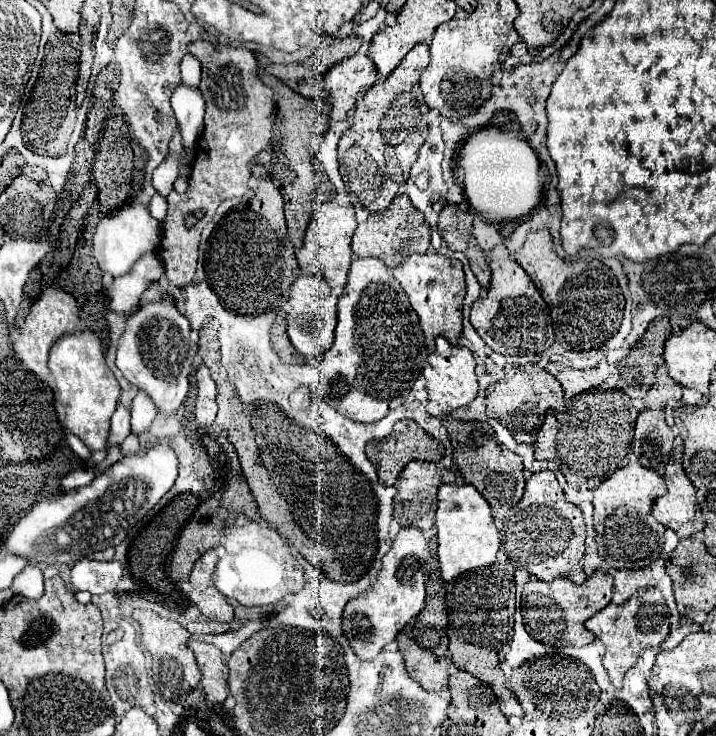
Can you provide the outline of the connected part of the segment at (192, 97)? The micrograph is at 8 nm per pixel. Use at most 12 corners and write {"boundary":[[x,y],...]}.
{"boundary":[[176,86],[172,110],[184,136],[184,148],[204,130],[200,88]]}

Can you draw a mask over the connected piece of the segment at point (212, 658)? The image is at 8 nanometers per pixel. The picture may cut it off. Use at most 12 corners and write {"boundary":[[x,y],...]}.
{"boundary":[[198,640],[200,688],[210,702],[224,702],[230,690],[226,666],[216,646]]}

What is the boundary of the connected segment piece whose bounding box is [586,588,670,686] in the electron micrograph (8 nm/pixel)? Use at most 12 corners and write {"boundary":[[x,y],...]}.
{"boundary":[[660,590],[608,604],[586,622],[616,686],[644,648],[660,646],[670,612]]}

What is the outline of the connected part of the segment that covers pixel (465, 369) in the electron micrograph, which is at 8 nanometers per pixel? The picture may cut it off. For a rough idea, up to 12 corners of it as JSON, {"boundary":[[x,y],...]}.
{"boundary":[[436,340],[422,370],[428,412],[446,414],[478,394],[468,348]]}

